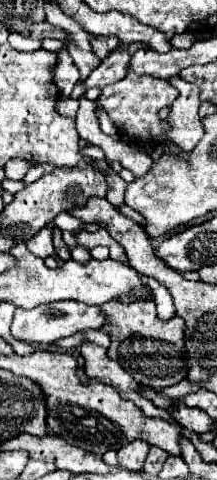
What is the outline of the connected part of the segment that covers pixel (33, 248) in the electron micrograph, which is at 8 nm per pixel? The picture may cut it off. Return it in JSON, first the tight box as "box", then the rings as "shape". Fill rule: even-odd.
{"box":[27,228,53,258],"shape":[[[43,228],[43,232],[39,232],[39,236],[33,236],[31,240],[27,240],[27,248],[29,252],[33,252],[39,258],[47,258],[53,256],[53,242],[51,242],[51,228]]]}

